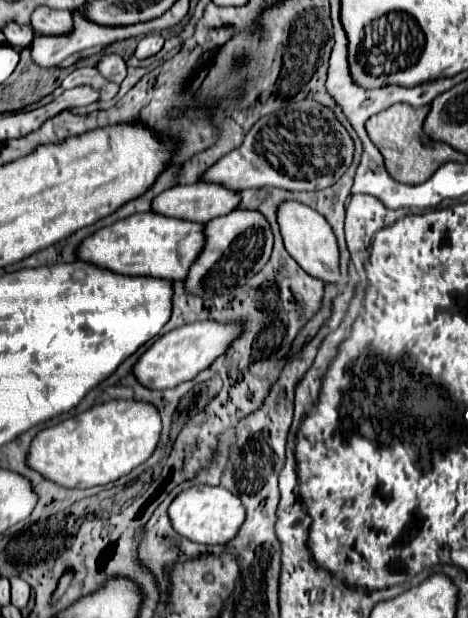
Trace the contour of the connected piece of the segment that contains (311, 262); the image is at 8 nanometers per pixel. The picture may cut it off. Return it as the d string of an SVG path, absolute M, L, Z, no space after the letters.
M301 202L281 204L277 220L279 220L279 226L281 226L285 248L297 260L297 264L311 278L317 278L317 280L327 282L327 284L339 282L339 278L341 278L341 272L339 272L339 246L337 246L337 238L331 230L329 222L319 212L315 212L313 208L301 204Z

